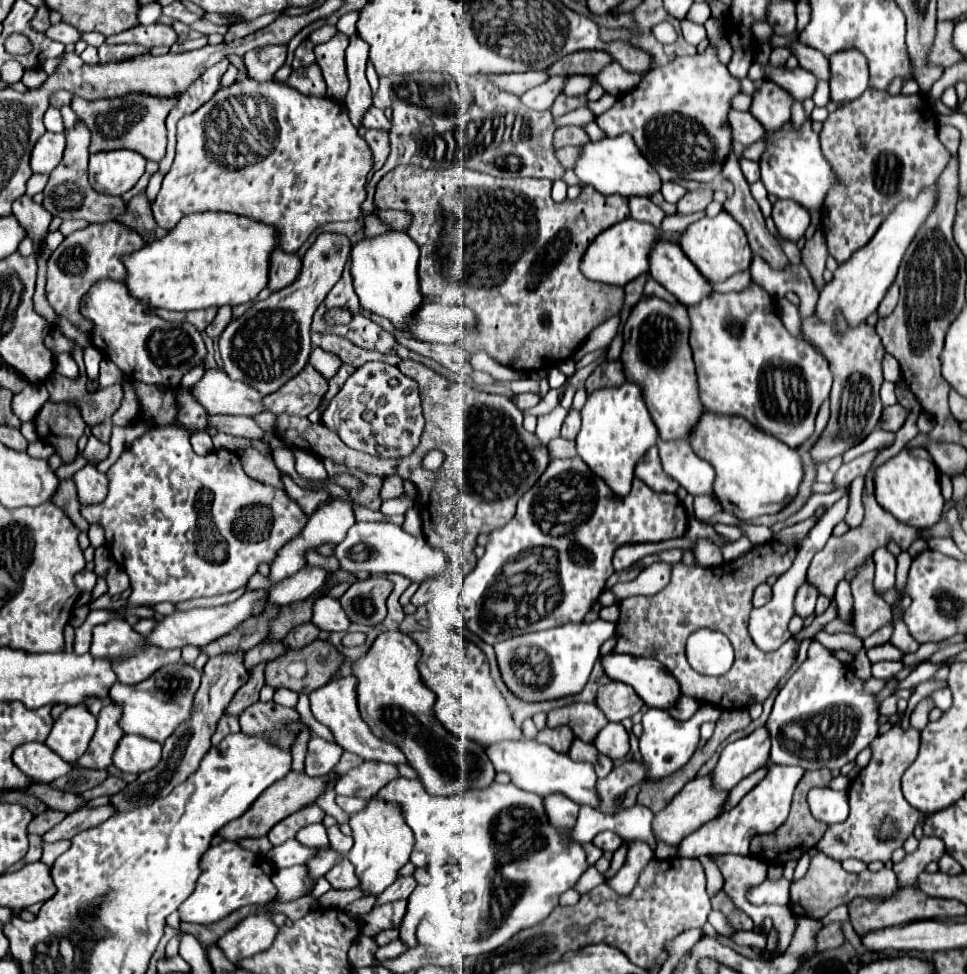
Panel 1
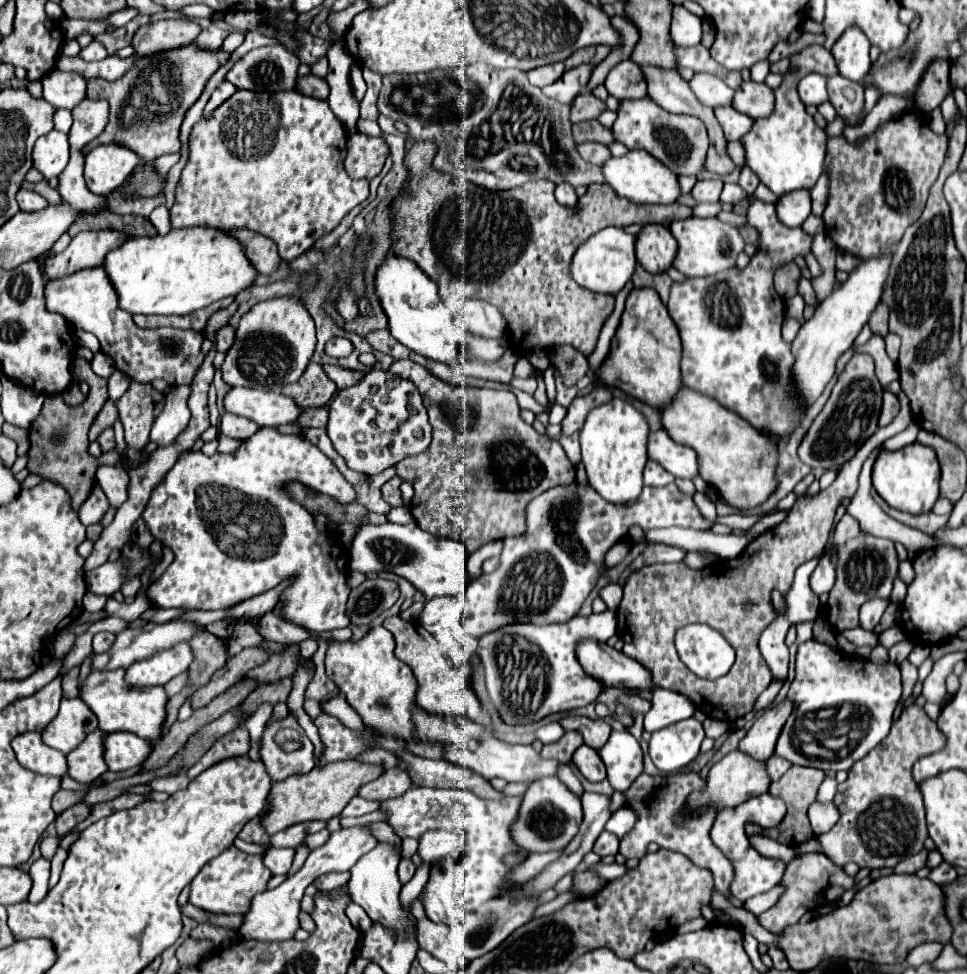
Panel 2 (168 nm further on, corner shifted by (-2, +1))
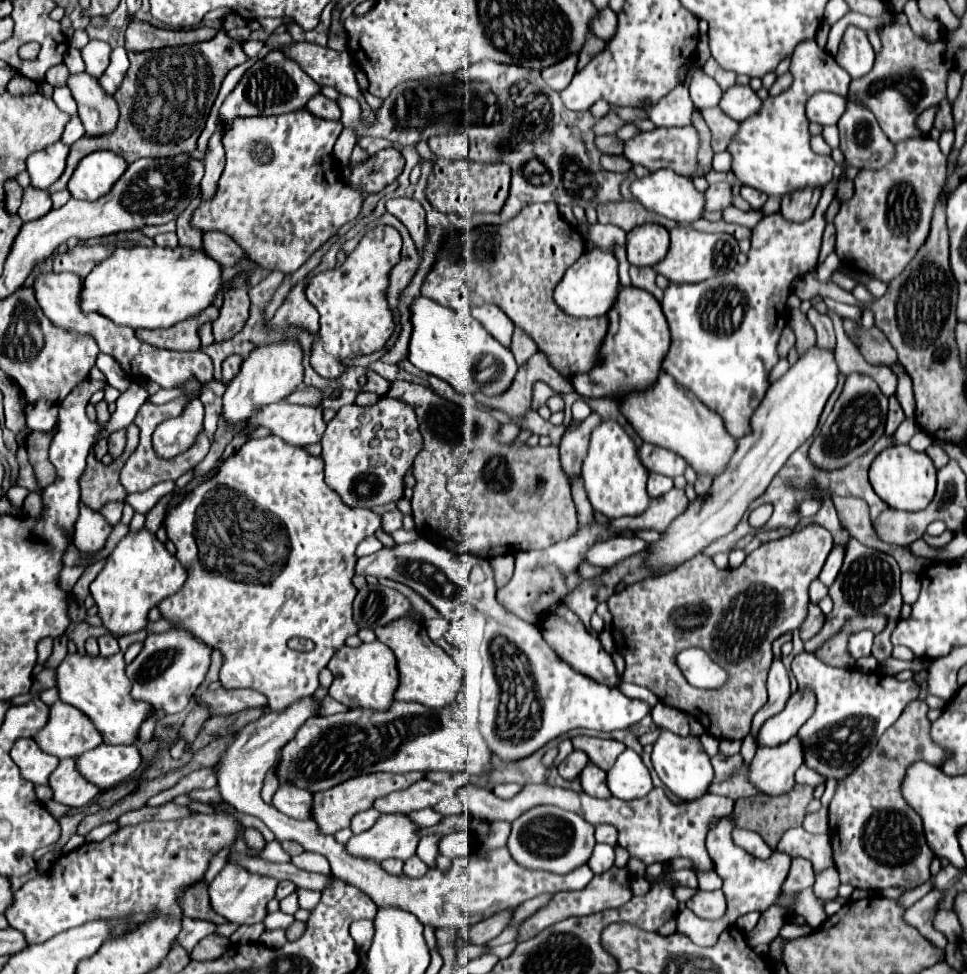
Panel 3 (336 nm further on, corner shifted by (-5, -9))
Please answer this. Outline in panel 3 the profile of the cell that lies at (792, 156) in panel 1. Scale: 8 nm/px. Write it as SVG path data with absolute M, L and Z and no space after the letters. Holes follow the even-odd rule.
M806 40L796 46L790 60L790 72L794 76L794 84L774 98L768 96L762 102L762 110L754 114L754 118L740 122L738 134L734 134L732 144L726 148L732 156L734 176L742 184L768 196L784 196L806 186L826 186L832 180L832 170L836 166L830 156L818 156L810 150L810 122L804 108L810 94L821 90L846 96L850 74L840 68L838 62L826 54L826 50L820 50L816 40Z

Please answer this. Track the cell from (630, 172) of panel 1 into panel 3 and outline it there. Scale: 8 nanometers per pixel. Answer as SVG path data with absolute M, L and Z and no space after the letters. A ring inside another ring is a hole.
M658 170L646 178L638 178L632 184L632 194L644 208L664 218L670 218L678 224L692 224L704 212L704 194L694 188L690 178L682 178L680 174L674 174L674 170Z

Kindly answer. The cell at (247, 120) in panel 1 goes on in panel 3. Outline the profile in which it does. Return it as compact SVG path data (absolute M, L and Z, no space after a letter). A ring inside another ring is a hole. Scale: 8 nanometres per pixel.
M306 110L268 118L238 118L226 134L226 168L220 176L216 196L198 206L192 224L202 232L226 232L238 242L250 262L266 270L296 272L314 250L334 236L342 224L354 220L362 208L362 196L342 180L342 168L332 154L340 132L342 122L322 120Z

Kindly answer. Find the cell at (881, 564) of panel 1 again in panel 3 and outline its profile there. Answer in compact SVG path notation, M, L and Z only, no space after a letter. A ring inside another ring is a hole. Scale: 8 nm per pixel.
M862 630L862 632L858 632L858 634L852 634L850 640L848 640L850 656L852 656L854 660L864 658L864 656L870 656L872 640L874 640L874 634L872 634L870 630Z

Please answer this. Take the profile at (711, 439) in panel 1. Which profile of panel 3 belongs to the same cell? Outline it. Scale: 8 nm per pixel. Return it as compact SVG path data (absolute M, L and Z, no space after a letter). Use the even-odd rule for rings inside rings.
M666 372L660 374L658 382L654 382L650 390L640 390L638 394L626 394L626 398L620 398L620 406L622 416L626 416L634 432L644 442L676 452L698 474L710 474L716 478L724 472L732 452L736 450L736 438L724 430L722 418L706 408L690 390L676 384Z

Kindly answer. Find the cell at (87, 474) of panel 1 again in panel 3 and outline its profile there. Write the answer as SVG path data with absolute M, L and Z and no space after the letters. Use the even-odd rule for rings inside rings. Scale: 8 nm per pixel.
M80 502L80 516L74 524L74 536L72 536L74 546L86 556L94 556L104 548L110 532L112 532L112 526L104 520L104 516L98 514L96 510L86 508Z

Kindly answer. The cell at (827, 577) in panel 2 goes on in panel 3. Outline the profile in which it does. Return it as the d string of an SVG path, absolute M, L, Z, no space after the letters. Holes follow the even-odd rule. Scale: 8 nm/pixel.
M834 544L832 552L830 552L830 556L828 556L828 560L826 560L826 564L824 564L824 568L822 568L822 572L820 572L820 576L818 576L826 586L830 586L830 584L834 582L834 578L838 576L838 572L840 572L844 550L846 550L846 546L844 546L844 544Z

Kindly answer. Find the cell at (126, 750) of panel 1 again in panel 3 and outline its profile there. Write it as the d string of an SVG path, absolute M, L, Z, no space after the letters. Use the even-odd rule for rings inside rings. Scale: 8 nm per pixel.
M100 744L98 748L78 756L76 766L88 782L100 790L108 790L130 778L140 768L140 752L136 746Z

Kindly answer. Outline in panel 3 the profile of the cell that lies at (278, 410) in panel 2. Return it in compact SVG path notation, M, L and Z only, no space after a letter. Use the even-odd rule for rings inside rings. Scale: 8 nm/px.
M276 402L264 406L252 420L256 426L270 428L272 434L280 436L292 446L308 446L322 440L326 422L322 410L316 406L292 406L286 402Z

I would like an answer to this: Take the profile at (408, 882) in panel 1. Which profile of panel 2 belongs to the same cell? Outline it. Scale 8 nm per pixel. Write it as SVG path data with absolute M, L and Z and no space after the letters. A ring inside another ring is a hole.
M403 858L401 864L399 864L399 880L401 880L401 884L407 884L413 878L413 874L415 874L415 864L411 860Z

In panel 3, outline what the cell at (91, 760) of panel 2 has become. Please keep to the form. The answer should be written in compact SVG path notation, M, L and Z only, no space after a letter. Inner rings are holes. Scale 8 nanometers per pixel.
M66 758L58 764L54 774L48 778L48 786L52 788L52 800L70 808L88 806L100 792L94 784L86 782L78 774L72 758Z

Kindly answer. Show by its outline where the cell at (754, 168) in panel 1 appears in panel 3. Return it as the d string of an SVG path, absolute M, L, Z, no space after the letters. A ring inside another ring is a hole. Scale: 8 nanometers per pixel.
M742 186L742 198L744 198L754 210L760 210L760 208L764 206L764 202L768 200L766 194L762 194L760 190L750 188L750 186Z

